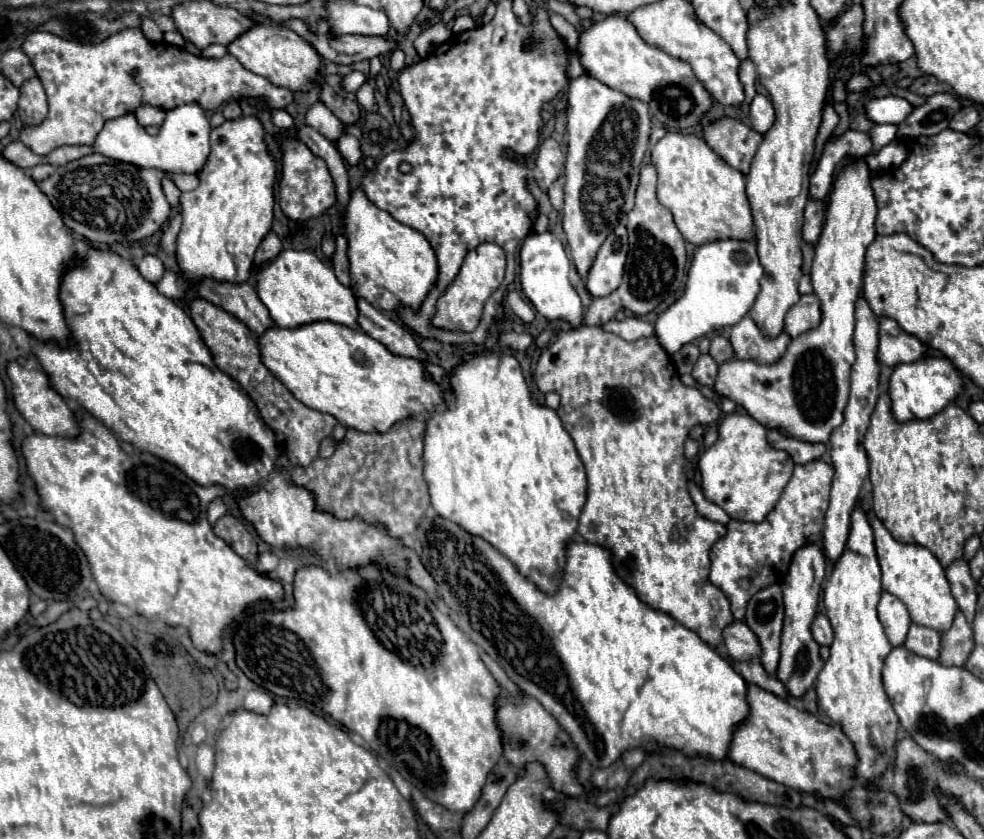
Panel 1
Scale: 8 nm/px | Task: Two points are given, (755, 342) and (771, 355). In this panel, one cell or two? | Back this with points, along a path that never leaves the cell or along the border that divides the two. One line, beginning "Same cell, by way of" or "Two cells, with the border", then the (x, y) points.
Same cell, by way of (762, 348)

